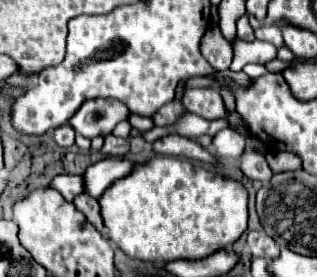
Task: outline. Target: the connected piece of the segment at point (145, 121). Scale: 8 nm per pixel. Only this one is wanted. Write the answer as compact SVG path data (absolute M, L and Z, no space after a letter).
M132 114L128 120L130 120L130 124L132 124L136 130L140 130L140 132L146 132L146 130L154 128L154 120L152 120L152 118L146 118L146 116Z

